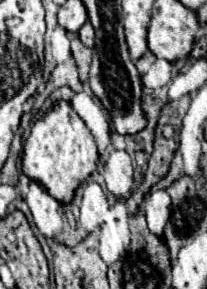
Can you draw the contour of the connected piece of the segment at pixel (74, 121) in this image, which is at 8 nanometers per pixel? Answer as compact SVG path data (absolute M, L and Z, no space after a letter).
M62 101L62 107L54 107L42 119L32 125L30 137L24 143L22 155L22 171L28 179L40 183L56 201L70 203L74 199L74 191L84 183L98 163L98 149L92 133L80 115L72 109L70 103Z

